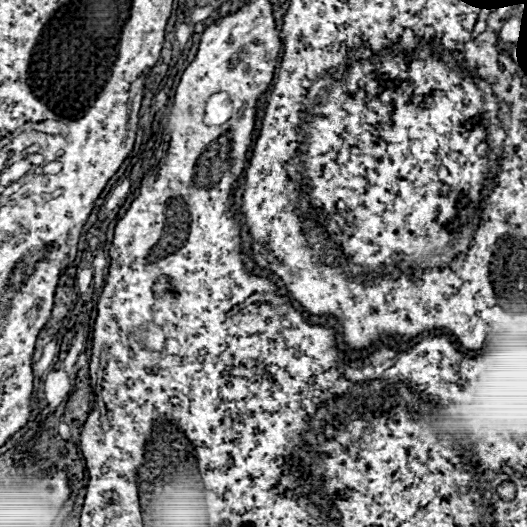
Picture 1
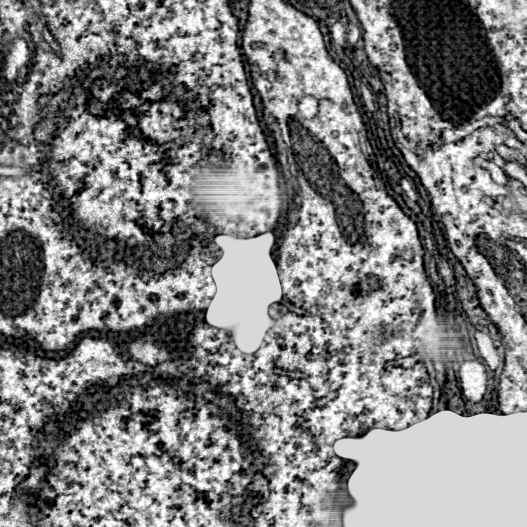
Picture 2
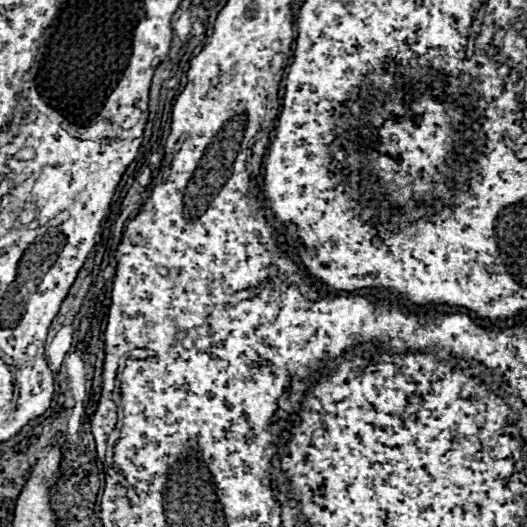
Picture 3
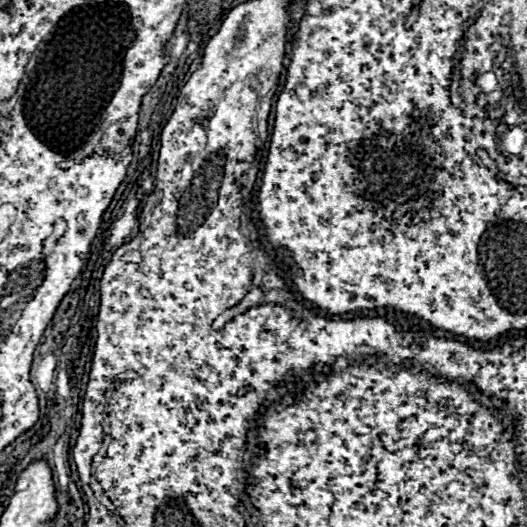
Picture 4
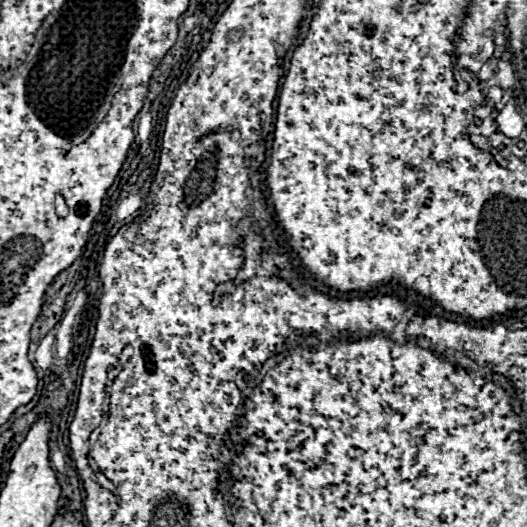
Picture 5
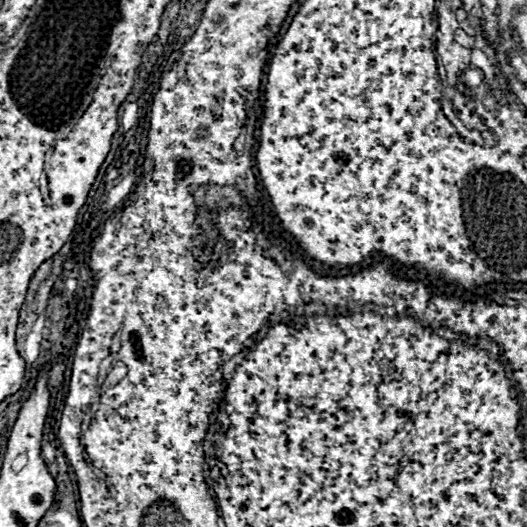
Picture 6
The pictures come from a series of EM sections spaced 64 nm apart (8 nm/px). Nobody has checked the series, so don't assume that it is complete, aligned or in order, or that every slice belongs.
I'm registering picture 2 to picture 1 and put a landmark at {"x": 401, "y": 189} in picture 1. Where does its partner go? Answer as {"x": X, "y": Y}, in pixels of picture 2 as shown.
{"x": 127, "y": 195}

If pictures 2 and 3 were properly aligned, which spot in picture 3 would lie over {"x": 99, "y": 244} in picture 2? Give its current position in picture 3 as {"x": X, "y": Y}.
{"x": 443, "y": 225}

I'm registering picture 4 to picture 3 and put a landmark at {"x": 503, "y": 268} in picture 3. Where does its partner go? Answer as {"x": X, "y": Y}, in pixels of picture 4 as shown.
{"x": 489, "y": 296}

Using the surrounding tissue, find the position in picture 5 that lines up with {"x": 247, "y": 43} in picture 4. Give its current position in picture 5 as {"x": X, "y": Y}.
{"x": 251, "y": 26}

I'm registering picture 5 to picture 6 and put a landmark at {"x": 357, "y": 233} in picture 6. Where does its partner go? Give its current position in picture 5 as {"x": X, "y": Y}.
{"x": 371, "y": 249}

